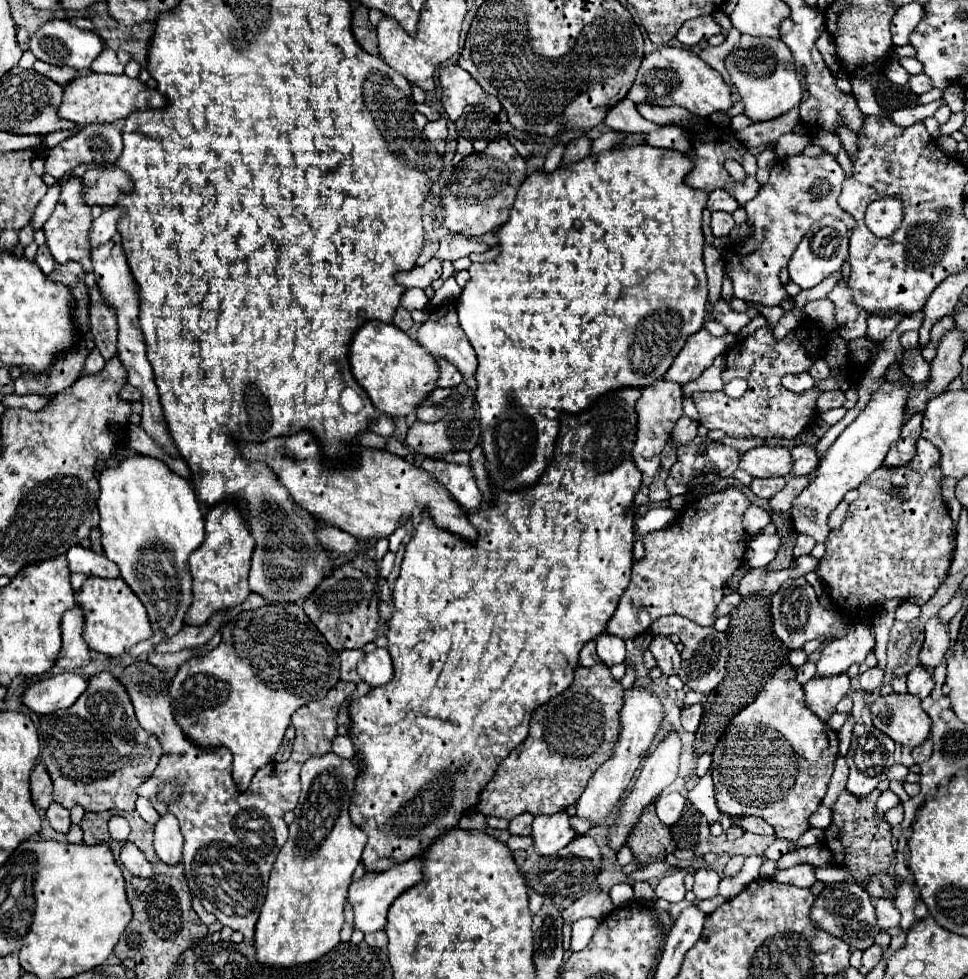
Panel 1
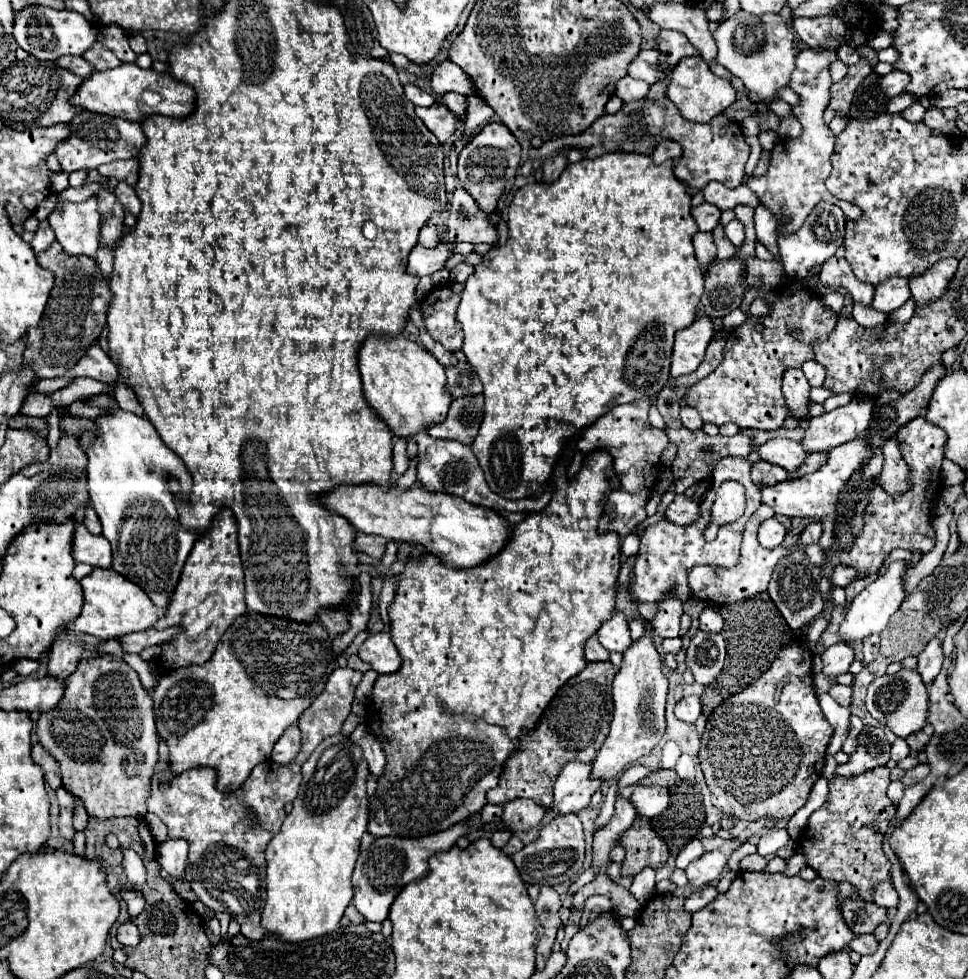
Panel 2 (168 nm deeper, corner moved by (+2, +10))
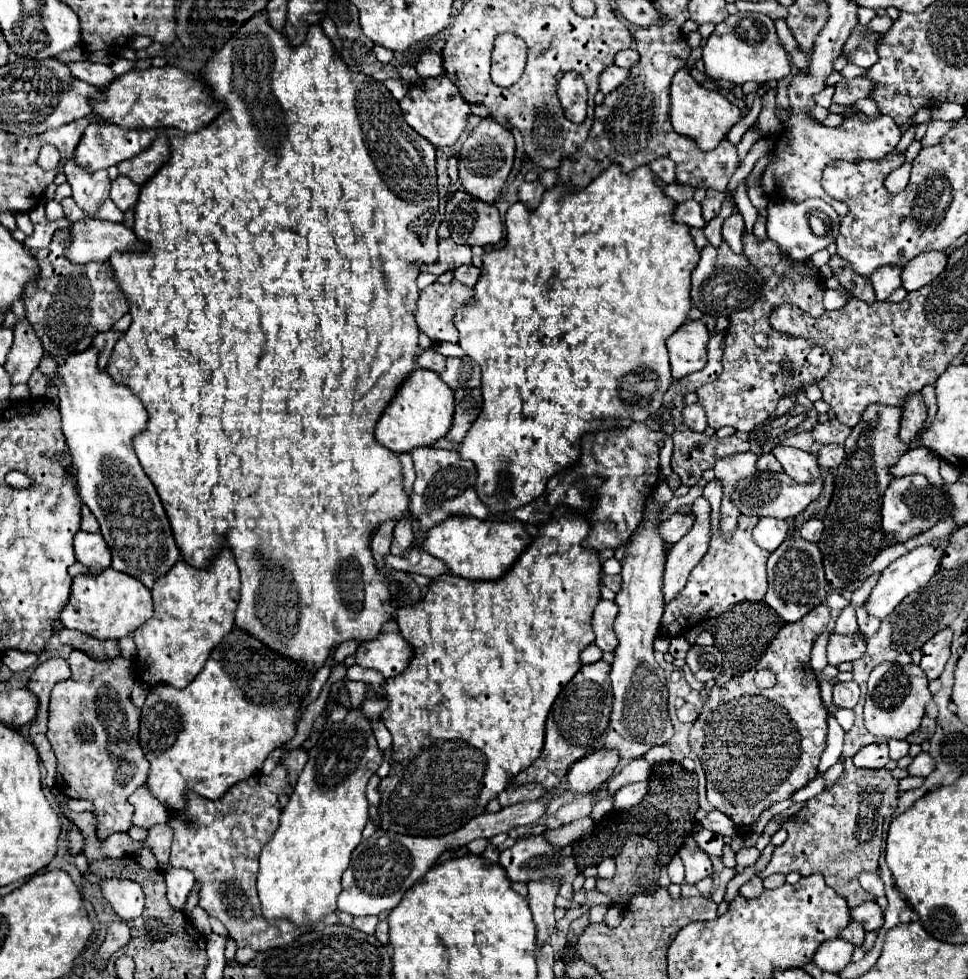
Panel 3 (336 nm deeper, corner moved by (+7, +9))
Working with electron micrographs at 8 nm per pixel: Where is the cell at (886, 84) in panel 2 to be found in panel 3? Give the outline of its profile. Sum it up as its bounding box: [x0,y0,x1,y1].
[833,77,875,105]

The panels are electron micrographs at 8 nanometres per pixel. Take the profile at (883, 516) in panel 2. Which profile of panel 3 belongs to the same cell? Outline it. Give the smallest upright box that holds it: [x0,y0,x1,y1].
[899,393,927,445]

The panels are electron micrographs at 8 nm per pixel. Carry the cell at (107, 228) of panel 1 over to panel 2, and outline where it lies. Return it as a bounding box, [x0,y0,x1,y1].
[116,182,140,216]

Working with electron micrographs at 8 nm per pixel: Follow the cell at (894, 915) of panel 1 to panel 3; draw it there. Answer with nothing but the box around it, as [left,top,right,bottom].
[859,871,885,897]

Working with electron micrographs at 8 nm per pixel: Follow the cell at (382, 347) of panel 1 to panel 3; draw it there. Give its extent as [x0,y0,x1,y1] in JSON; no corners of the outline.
[375,367,453,453]

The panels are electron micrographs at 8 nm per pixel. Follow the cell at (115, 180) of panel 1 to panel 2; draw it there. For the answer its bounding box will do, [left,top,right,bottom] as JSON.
[100,158,140,186]

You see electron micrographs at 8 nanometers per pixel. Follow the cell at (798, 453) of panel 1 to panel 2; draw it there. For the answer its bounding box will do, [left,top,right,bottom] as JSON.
[802,398,872,452]

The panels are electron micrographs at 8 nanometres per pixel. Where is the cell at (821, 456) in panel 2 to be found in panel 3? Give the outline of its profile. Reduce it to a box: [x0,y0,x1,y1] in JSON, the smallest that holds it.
[819,445,843,469]

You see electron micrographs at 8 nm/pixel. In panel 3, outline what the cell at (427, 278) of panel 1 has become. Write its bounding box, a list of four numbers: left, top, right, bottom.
[417,239,471,275]

